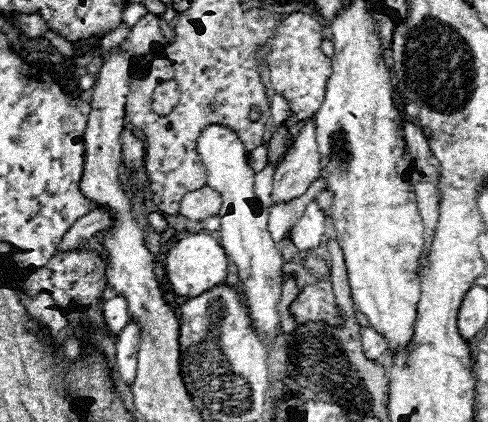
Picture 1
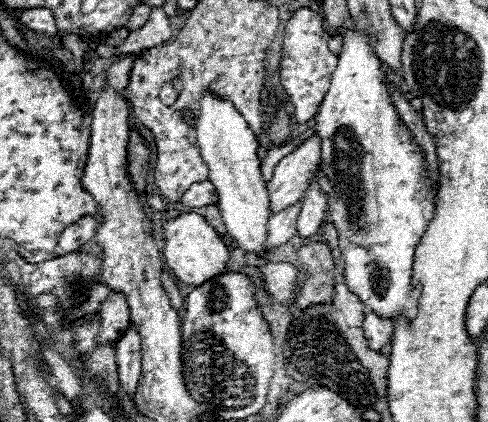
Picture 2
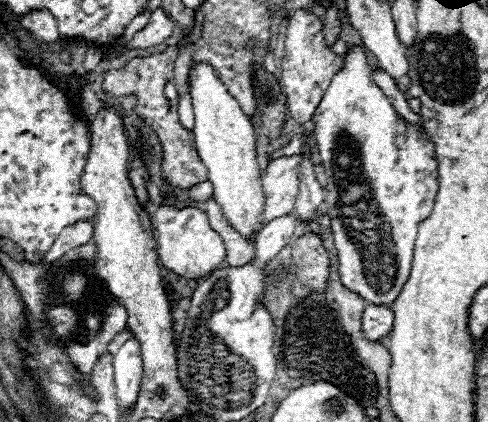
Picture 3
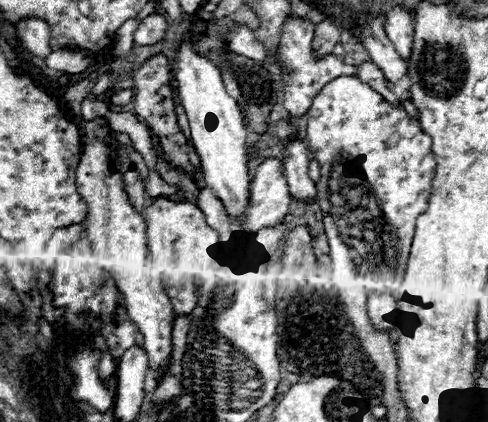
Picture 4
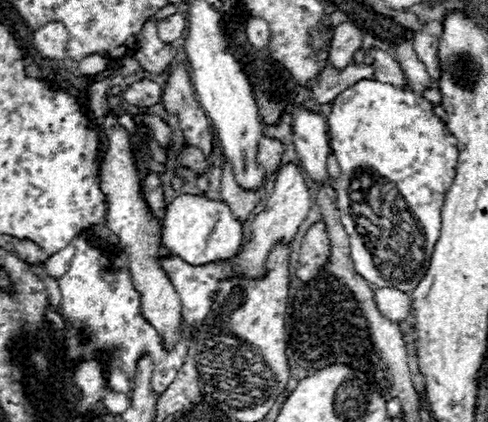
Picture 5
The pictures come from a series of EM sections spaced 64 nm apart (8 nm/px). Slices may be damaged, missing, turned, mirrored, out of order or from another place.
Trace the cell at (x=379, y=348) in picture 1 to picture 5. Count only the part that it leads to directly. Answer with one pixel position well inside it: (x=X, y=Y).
(x=395, y=305)

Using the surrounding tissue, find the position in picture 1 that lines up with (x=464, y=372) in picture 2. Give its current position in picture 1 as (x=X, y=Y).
(x=461, y=375)

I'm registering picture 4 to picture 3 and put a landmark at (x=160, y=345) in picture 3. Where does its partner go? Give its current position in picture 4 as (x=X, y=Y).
(x=165, y=345)

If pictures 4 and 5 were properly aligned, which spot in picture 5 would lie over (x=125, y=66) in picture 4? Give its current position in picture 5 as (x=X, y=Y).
(x=147, y=65)

